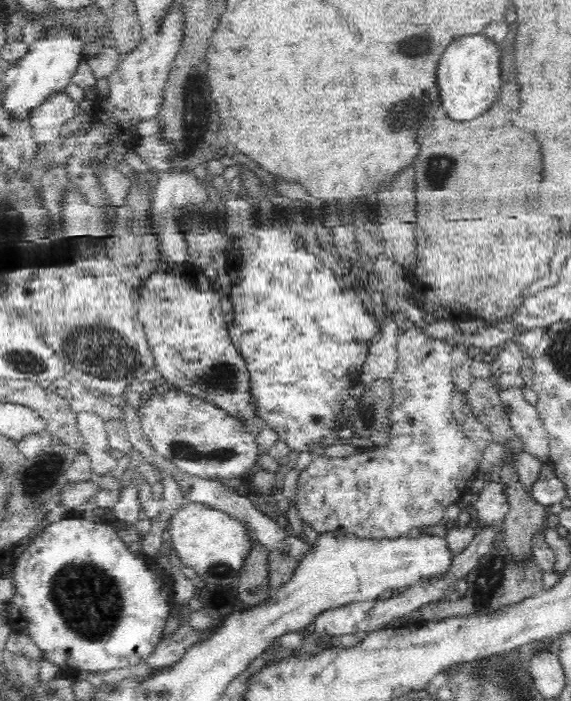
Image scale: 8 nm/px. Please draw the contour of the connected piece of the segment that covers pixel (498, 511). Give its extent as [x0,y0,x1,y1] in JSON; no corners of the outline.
[473,476,509,528]

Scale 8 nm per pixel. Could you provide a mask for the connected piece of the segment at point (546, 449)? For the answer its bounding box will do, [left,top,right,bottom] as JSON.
[499,388,551,465]

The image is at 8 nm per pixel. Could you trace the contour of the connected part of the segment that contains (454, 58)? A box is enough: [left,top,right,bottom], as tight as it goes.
[436,33,502,122]

